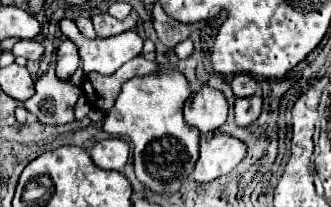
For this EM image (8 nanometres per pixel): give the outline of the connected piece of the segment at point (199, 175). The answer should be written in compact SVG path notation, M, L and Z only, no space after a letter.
M215 133L211 139L201 141L199 159L193 169L193 179L197 183L209 183L227 175L245 157L247 147L227 133Z

